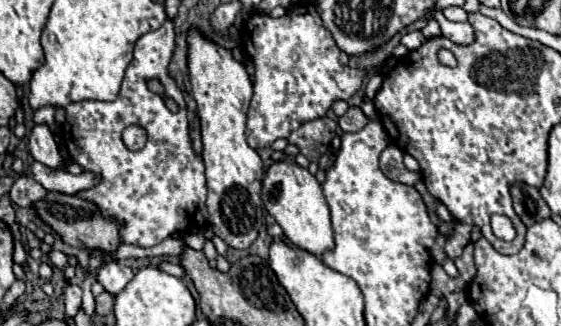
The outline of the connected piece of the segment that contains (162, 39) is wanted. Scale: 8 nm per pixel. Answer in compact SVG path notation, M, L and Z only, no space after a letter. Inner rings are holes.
M168 19L164 21L156 31L144 33L136 45L134 45L134 59L126 69L122 89L116 101L104 103L104 101L78 101L70 103L66 107L66 121L62 125L62 135L66 149L84 171L94 171L102 175L102 183L94 189L80 191L78 195L84 199L94 201L104 215L110 215L118 219L122 225L120 237L124 243L140 245L140 247L152 247L164 241L170 233L174 233L174 225L190 225L190 231L202 229L206 225L206 177L204 177L204 163L202 157L194 153L190 135L188 135L188 119L186 119L186 103L182 91L176 87L174 79L168 75L168 63L174 55L176 47L176 33L174 23ZM158 77L164 85L164 95L172 97L178 103L178 111L172 113L166 103L160 99L160 95L152 93L146 85L148 79ZM138 123L148 131L146 147L140 151L130 151L122 141L122 131L130 125Z

